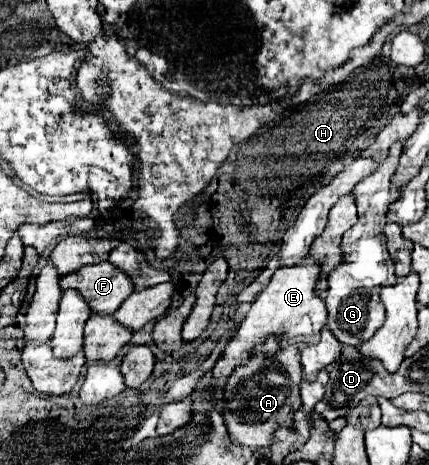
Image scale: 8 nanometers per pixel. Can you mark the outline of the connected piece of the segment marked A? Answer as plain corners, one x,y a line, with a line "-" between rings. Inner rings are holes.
269,336
263,344
253,348
247,364
237,366
233,374
227,380
225,394
223,394
223,408
221,414
225,418
225,426
229,430
229,438
241,446
249,448
259,448
271,444
273,432
279,426
291,426
293,424
293,414
295,410
301,408
301,398
299,398
299,382
303,380
303,368
299,362
299,348
289,344
289,348
281,348
281,342
277,336

